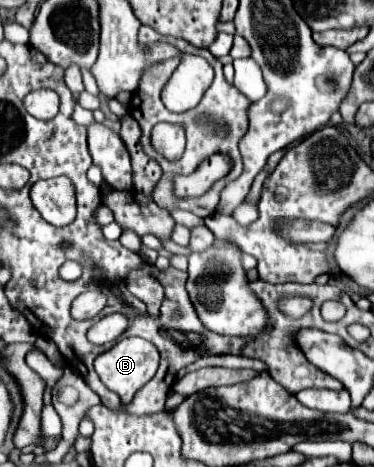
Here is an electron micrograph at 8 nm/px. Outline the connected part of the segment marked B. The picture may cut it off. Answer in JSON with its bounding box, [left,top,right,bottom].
[94,337,158,407]

